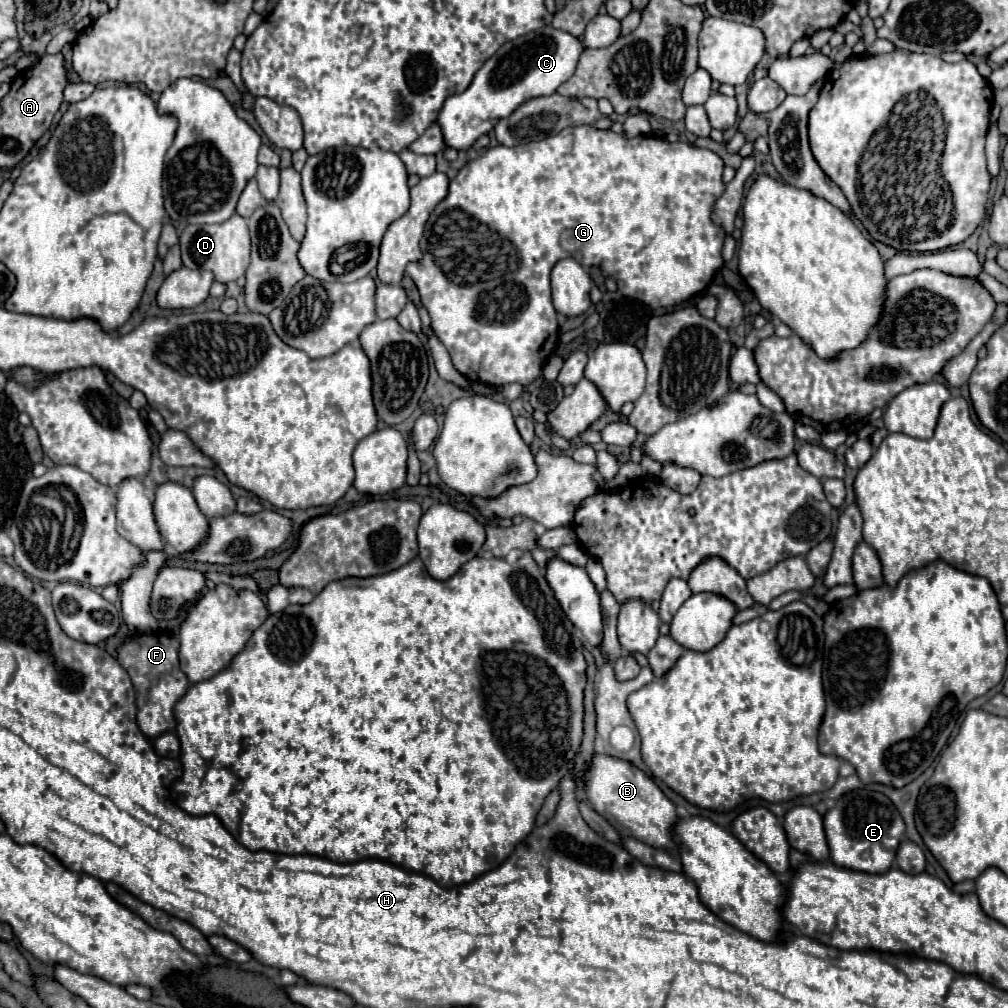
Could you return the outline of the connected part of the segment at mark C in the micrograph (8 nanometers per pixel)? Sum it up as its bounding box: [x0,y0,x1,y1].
[438,26,584,150]

